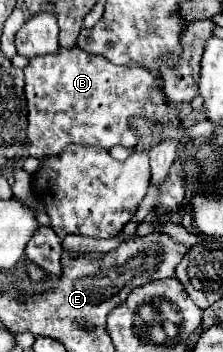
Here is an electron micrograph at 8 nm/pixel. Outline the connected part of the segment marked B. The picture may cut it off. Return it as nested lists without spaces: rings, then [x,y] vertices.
[[[60,48],[54,54],[34,56],[24,68],[26,86],[24,94],[28,100],[28,142],[30,156],[38,160],[46,160],[50,156],[58,156],[68,144],[84,144],[84,146],[100,146],[110,150],[116,144],[132,148],[136,144],[136,136],[128,130],[128,118],[134,114],[144,114],[148,118],[162,118],[170,122],[168,130],[164,130],[164,138],[180,138],[182,144],[178,148],[176,160],[170,168],[166,182],[162,184],[160,198],[156,202],[156,212],[172,212],[186,202],[186,174],[184,166],[188,166],[190,152],[184,144],[190,140],[184,136],[180,128],[178,112],[160,98],[164,98],[162,90],[156,90],[156,76],[148,74],[148,70],[140,70],[140,66],[116,66],[108,58],[84,52],[82,48]]]

